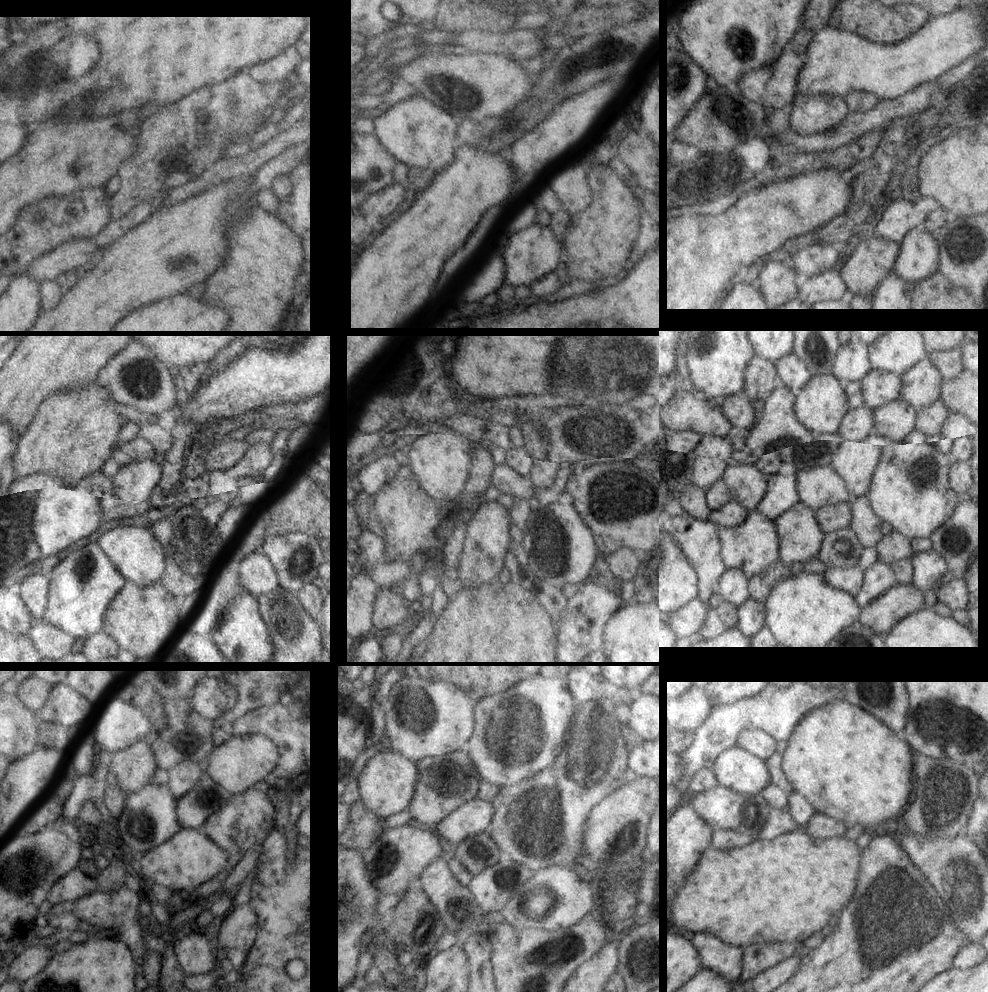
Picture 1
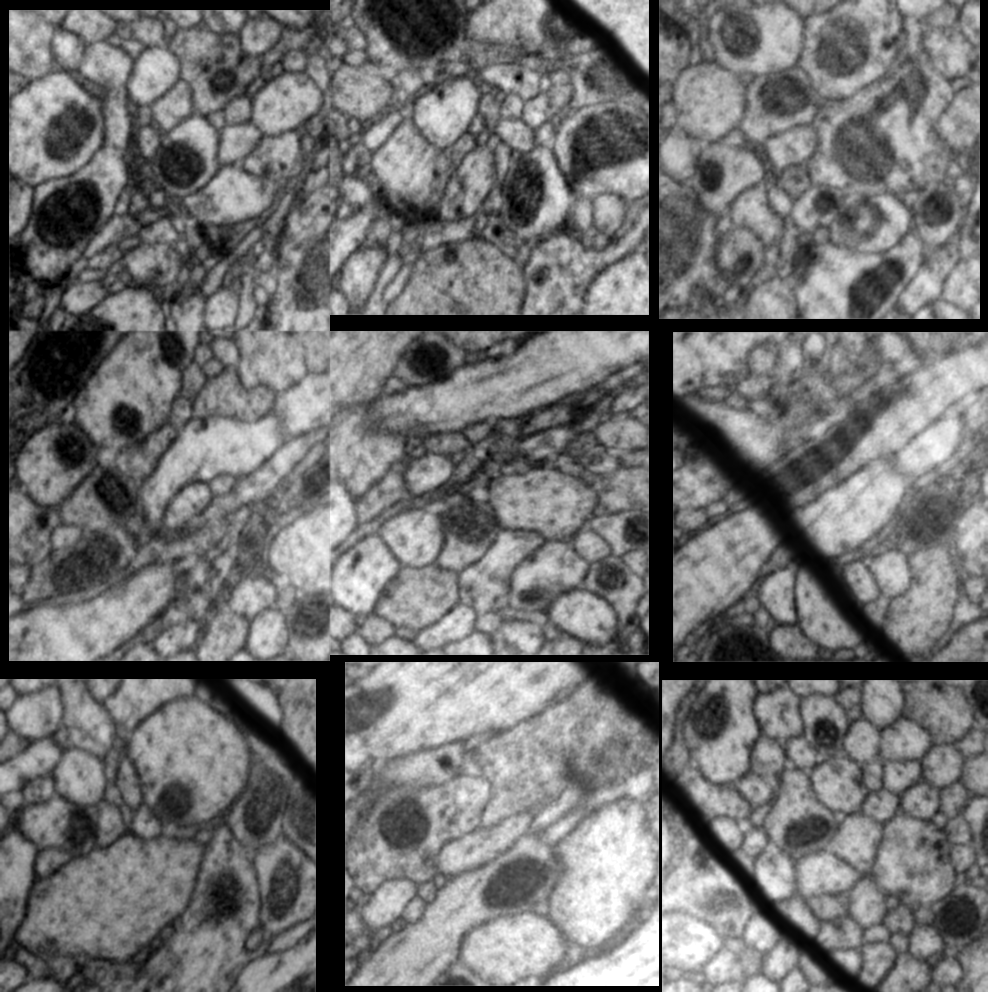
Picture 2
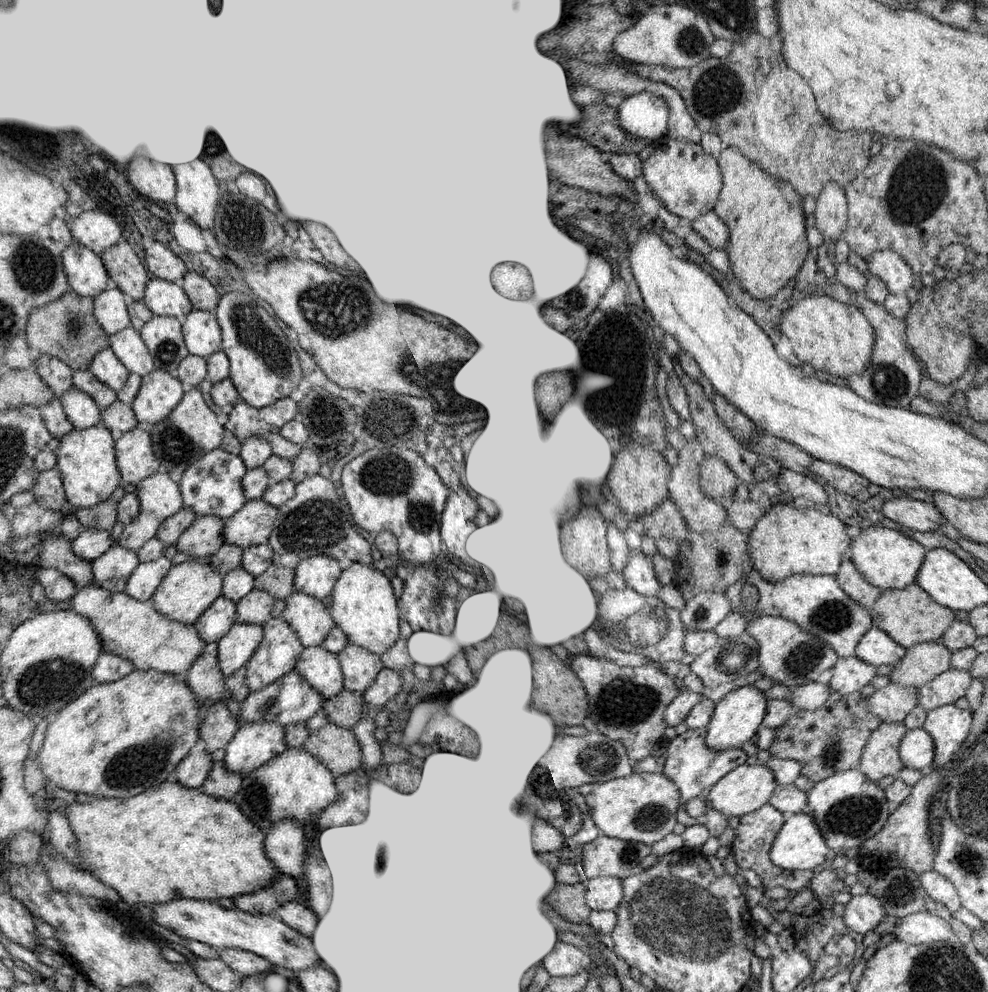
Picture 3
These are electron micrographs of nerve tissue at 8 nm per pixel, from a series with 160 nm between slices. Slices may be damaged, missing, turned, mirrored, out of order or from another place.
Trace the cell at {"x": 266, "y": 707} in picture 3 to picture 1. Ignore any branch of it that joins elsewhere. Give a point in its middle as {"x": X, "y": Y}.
{"x": 650, "y": 759}

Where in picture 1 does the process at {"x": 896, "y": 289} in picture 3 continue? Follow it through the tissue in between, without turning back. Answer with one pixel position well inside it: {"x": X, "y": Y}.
{"x": 14, "y": 313}

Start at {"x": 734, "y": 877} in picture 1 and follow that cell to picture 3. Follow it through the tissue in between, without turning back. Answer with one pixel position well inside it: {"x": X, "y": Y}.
{"x": 163, "y": 844}

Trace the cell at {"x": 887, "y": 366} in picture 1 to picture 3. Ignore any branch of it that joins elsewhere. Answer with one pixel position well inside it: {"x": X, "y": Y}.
{"x": 104, "y": 366}

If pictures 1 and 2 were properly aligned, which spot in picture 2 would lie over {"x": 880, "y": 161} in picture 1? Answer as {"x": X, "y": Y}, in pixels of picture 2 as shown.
{"x": 239, "y": 543}

